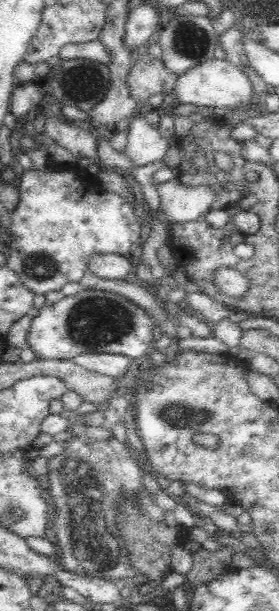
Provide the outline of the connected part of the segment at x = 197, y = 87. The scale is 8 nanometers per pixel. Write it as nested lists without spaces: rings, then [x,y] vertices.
[[[211,59],[196,67],[190,67],[185,73],[178,75],[174,88],[171,90],[175,97],[175,104],[190,103],[190,105],[204,105],[206,107],[237,107],[242,109],[252,105],[253,94],[250,79],[243,73],[243,69],[232,64],[227,59]]]

